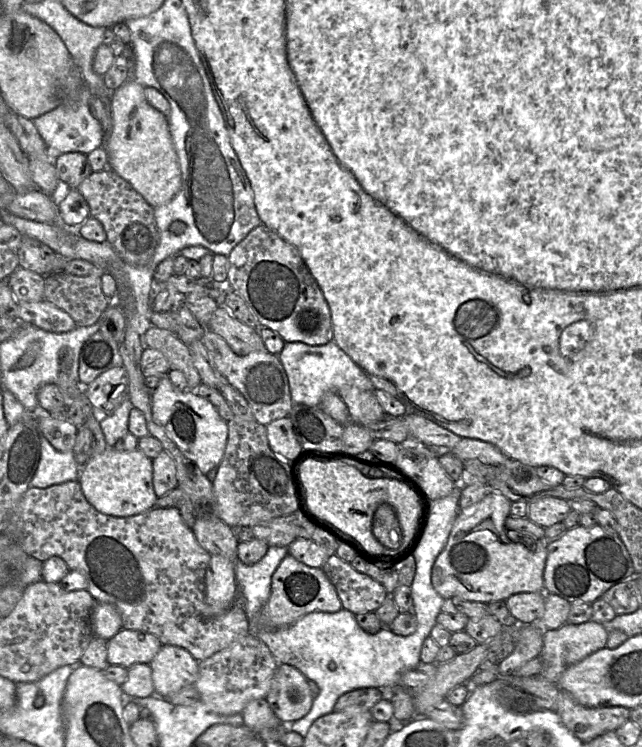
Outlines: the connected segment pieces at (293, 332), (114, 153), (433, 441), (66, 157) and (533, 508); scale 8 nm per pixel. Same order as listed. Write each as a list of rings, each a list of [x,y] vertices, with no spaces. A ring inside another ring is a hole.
[[[264,224],[258,225],[228,255],[228,282],[255,315],[259,327],[276,331],[285,342],[324,345],[333,340],[327,301],[298,250]]]
[[[132,77],[111,93],[110,104],[112,128],[105,140],[104,147],[108,155],[107,167],[130,183],[153,208],[168,203],[181,187],[181,172],[168,128],[167,117],[148,103],[144,94],[144,87]]]
[[[417,413],[398,416],[404,420],[410,437],[428,447],[453,448],[462,437]]]
[[[80,152],[56,154],[54,164],[60,183],[67,188],[76,189],[92,173],[87,155]]]
[[[544,496],[528,503],[527,518],[535,524],[547,528],[562,522],[571,510],[567,500]]]

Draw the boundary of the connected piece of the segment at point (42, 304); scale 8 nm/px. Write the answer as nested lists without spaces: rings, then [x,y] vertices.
[[[48,301],[17,302],[15,318],[52,333],[66,333],[78,327],[68,313]]]

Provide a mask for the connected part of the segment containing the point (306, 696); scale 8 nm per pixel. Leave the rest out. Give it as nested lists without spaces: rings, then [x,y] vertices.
[[[285,663],[278,665],[265,699],[288,726],[307,715],[314,701],[305,675]]]

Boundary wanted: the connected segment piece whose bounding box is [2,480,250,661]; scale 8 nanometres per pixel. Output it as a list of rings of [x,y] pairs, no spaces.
[[[74,480],[52,485],[47,488],[29,487],[6,516],[2,525],[2,532],[8,534],[27,554],[41,561],[45,561],[52,556],[58,556],[67,563],[70,570],[81,572],[88,581],[87,590],[92,594],[95,600],[97,602],[111,604],[120,612],[124,629],[134,629],[152,633],[159,638],[163,645],[182,647],[189,651],[198,661],[202,661],[230,647],[242,637],[250,634],[248,617],[242,603],[239,602],[239,597],[227,611],[223,613],[213,612],[207,599],[205,585],[206,572],[212,554],[200,545],[193,531],[185,524],[179,510],[176,508],[154,507],[147,512],[129,517],[106,515],[96,510],[88,502],[79,481]]]

